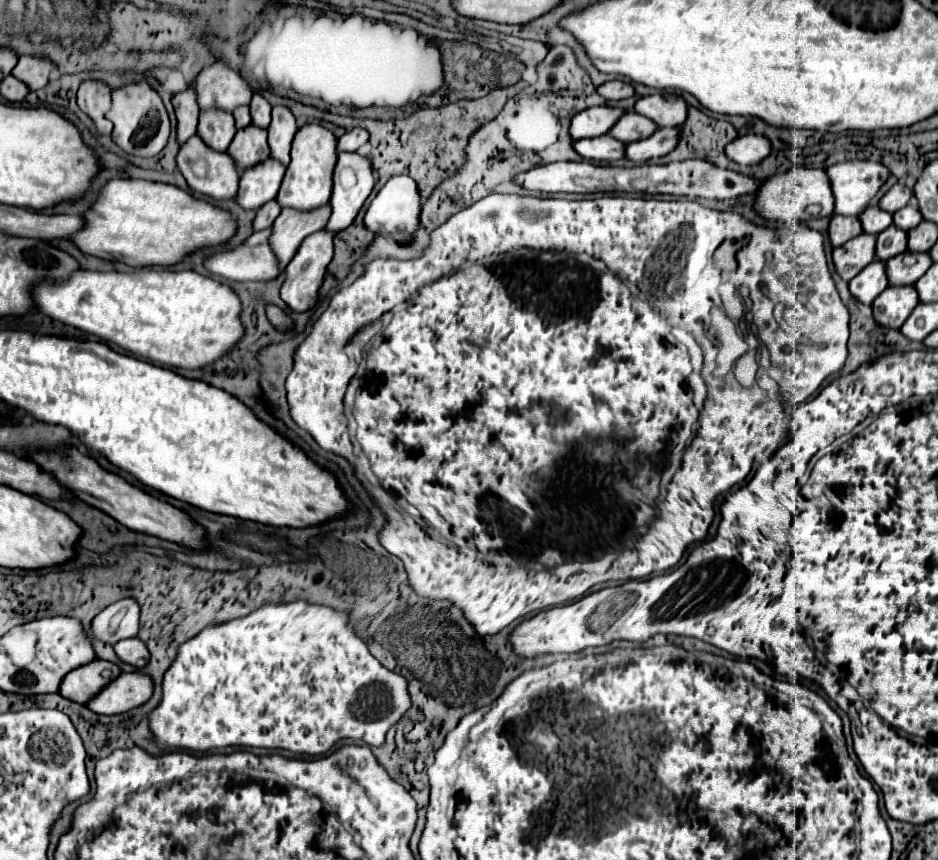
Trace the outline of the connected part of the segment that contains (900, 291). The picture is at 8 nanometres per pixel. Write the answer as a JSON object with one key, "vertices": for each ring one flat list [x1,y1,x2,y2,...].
{"vertices":[[887,286,873,302,873,318,883,328,899,330,917,304,917,290,913,286]]}

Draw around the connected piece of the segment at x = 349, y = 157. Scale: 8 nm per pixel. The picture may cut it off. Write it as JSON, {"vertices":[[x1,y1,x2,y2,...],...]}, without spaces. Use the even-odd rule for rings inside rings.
{"vertices":[[339,154,333,172,333,194,331,194,331,218,325,226,327,232,345,230,359,214,363,202,373,190,373,174,369,158,359,154]]}

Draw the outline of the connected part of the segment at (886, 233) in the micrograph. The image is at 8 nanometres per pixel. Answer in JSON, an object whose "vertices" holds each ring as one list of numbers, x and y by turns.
{"vertices":[[889,226,881,234,877,234,877,258,881,262,903,254,907,250,907,232,897,230,897,226]]}

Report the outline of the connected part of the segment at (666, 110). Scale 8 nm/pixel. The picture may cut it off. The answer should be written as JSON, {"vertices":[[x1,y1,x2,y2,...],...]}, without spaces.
{"vertices":[[651,94,637,100,635,112,653,120,659,128,673,128,685,122,687,104,677,94,663,94,663,98,661,94]]}

